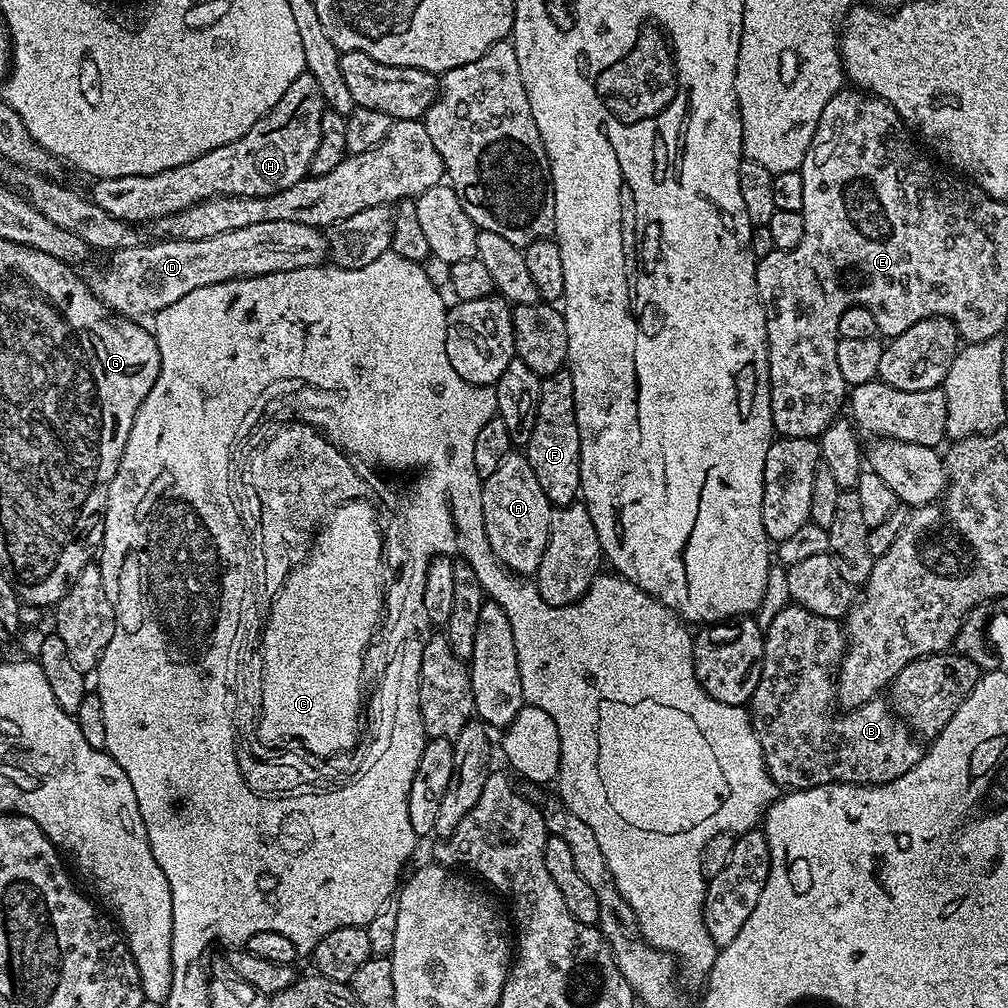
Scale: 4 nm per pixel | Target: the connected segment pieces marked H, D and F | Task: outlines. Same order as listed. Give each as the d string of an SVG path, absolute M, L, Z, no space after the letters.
M305 70L290 82L286 94L242 138L218 146L182 166L145 176L96 178L91 181L90 199L106 214L133 226L178 214L215 196L269 196L294 186L309 175L308 167L318 150L320 123L326 110L318 82Z
M258 222L255 226L242 226L242 230L230 230L222 234L214 234L210 238L202 238L201 240L162 240L157 239L156 244L137 243L135 248L117 248L111 253L112 256L108 260L108 265L101 272L96 272L90 279L90 287L92 293L103 302L104 307L111 310L115 315L122 316L130 320L139 321L140 316L155 317L157 312L161 312L163 308L169 308L171 304L176 304L178 298L186 298L186 294L190 294L190 290L198 290L202 286L214 286L218 282L226 282L227 280L239 280L249 276L265 276L266 274L274 274L275 272L297 272L303 268L321 267L329 259L328 254L328 238L321 229L314 226L306 226L302 222Z
M567 370L555 372L541 379L540 401L534 430L526 445L526 459L530 462L530 470L534 470L534 478L538 478L538 486L542 486L542 494L546 494L552 505L556 508L565 508L568 504L577 503L580 496L580 439L574 410L574 382Z

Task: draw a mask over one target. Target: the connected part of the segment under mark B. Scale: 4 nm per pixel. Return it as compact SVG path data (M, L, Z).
M791 602L787 604L776 617L774 617L774 622L770 622L770 626L764 632L764 664L760 668L758 686L754 690L754 694L750 701L750 715L752 717L754 734L758 734L758 742L762 746L764 764L768 767L768 776L781 789L795 790L797 788L812 788L815 784L835 783L885 784L894 778L898 778L902 774L906 774L906 770L910 770L920 761L922 755L921 741L917 739L912 729L892 711L887 699L877 698L875 700L867 700L862 706L841 711L839 713L841 716L835 716L835 714L832 713L832 704L834 708L834 705L837 703L836 678L834 673L837 671L838 665L844 659L845 647L846 632L842 627L840 620L831 620L822 614L814 614L810 610L806 610L800 604L794 604Z

